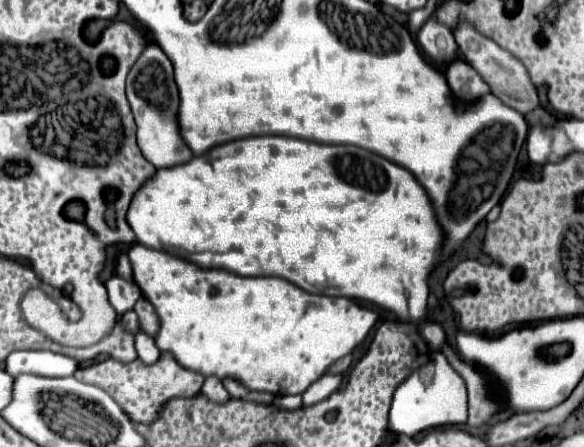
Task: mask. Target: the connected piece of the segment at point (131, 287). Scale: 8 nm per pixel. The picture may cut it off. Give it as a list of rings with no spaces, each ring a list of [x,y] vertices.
[[[113,275],[109,281],[105,281],[105,287],[107,287],[107,293],[109,293],[109,303],[113,305],[113,309],[119,315],[123,315],[123,311],[133,309],[133,305],[141,297],[141,291],[133,281],[119,279],[117,275]]]

